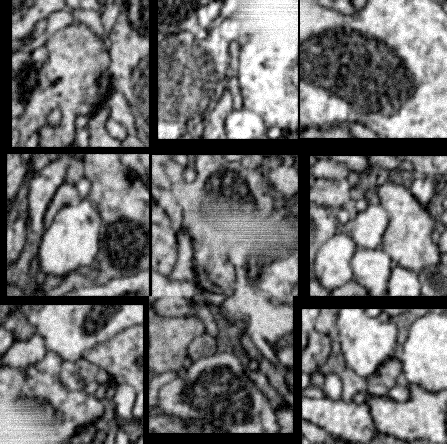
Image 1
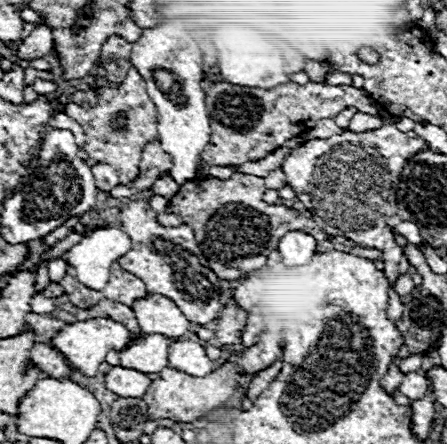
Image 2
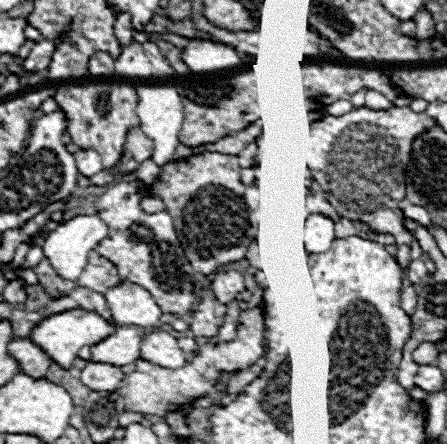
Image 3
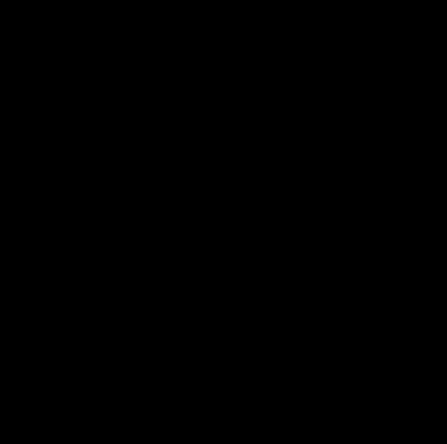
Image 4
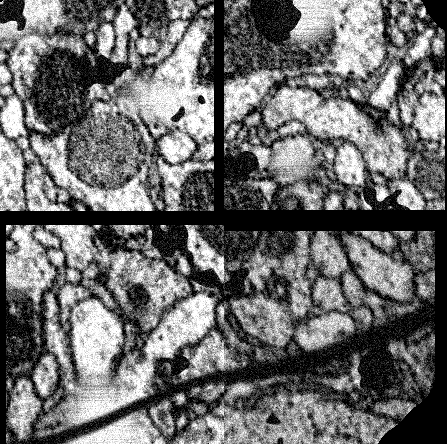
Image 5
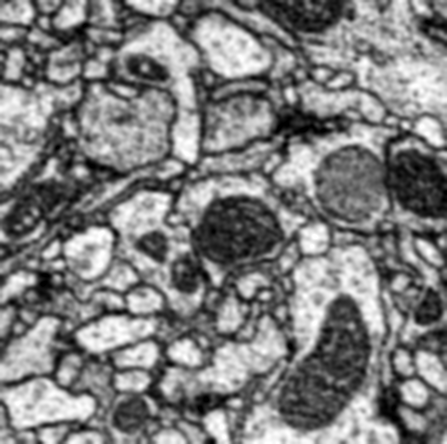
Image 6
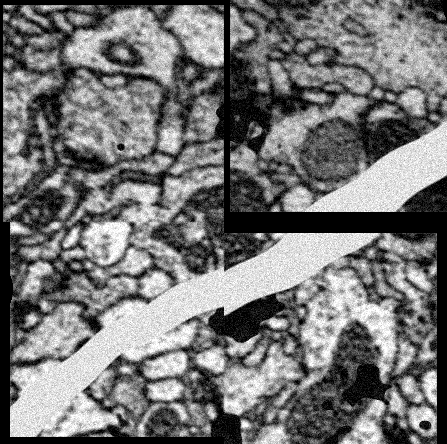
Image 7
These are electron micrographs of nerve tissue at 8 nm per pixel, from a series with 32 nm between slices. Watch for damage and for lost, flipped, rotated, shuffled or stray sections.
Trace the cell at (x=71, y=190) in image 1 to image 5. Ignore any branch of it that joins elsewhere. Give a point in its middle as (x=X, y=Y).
(x=68, y=295)

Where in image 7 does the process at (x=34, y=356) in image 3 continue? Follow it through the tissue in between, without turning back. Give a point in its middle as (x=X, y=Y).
(x=104, y=380)

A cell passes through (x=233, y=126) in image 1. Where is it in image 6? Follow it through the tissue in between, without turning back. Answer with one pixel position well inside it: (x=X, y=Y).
(x=315, y=238)

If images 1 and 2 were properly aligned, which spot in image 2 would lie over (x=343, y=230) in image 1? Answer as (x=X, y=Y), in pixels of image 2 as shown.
(x=192, y=332)

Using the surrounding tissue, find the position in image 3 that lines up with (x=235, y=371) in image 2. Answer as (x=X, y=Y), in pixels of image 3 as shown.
(x=211, y=366)

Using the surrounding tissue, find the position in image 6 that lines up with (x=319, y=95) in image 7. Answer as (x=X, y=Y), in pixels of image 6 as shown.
(x=335, y=122)

